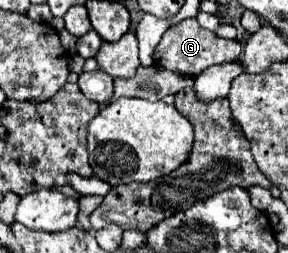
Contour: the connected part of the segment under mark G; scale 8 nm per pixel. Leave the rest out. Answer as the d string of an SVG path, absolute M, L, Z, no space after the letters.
M186 18L184 22L180 22L180 24L166 30L160 44L156 46L154 64L162 66L162 68L168 68L168 70L174 70L174 72L180 72L180 74L196 76L202 70L206 70L208 66L224 64L224 62L236 62L240 52L242 52L242 46L240 46L238 40L214 38L214 32L202 28L196 22L196 18Z

